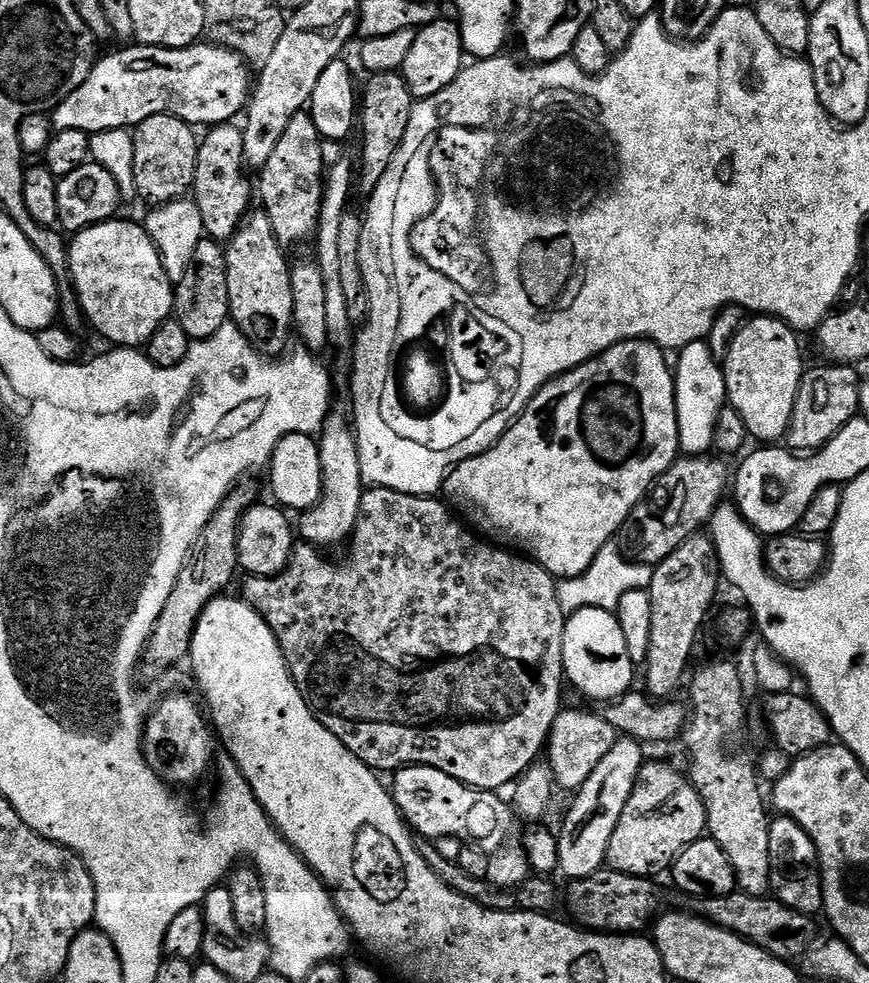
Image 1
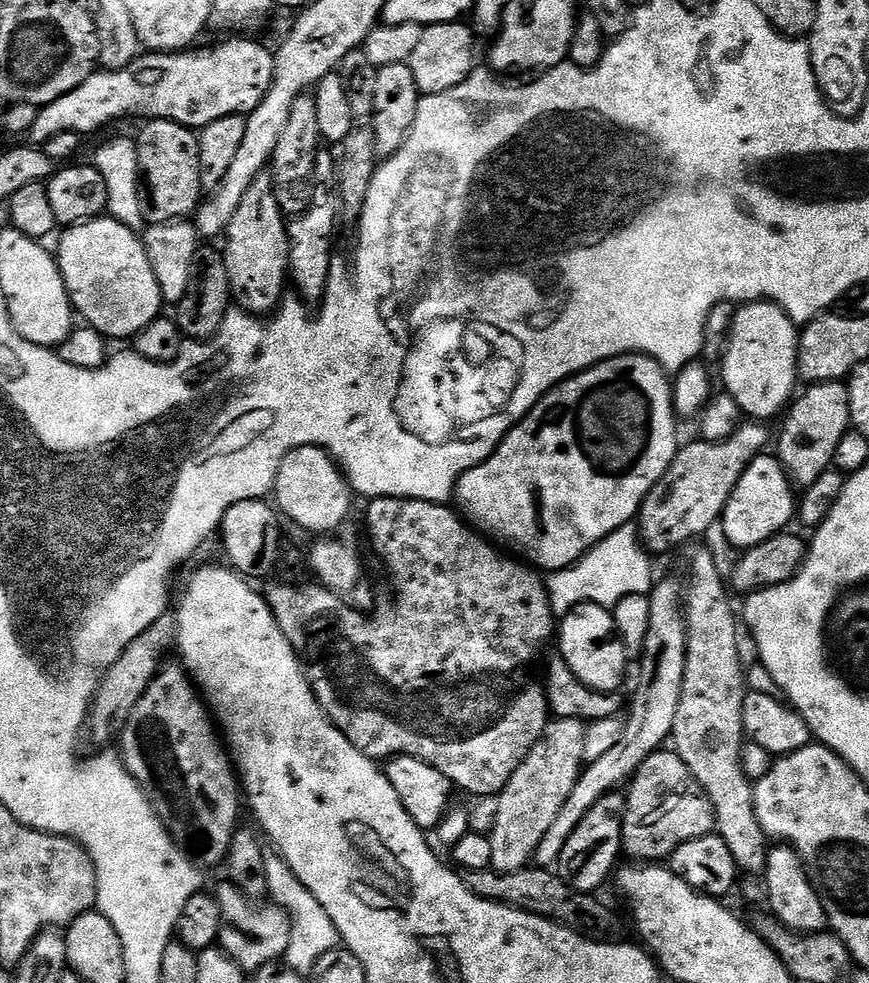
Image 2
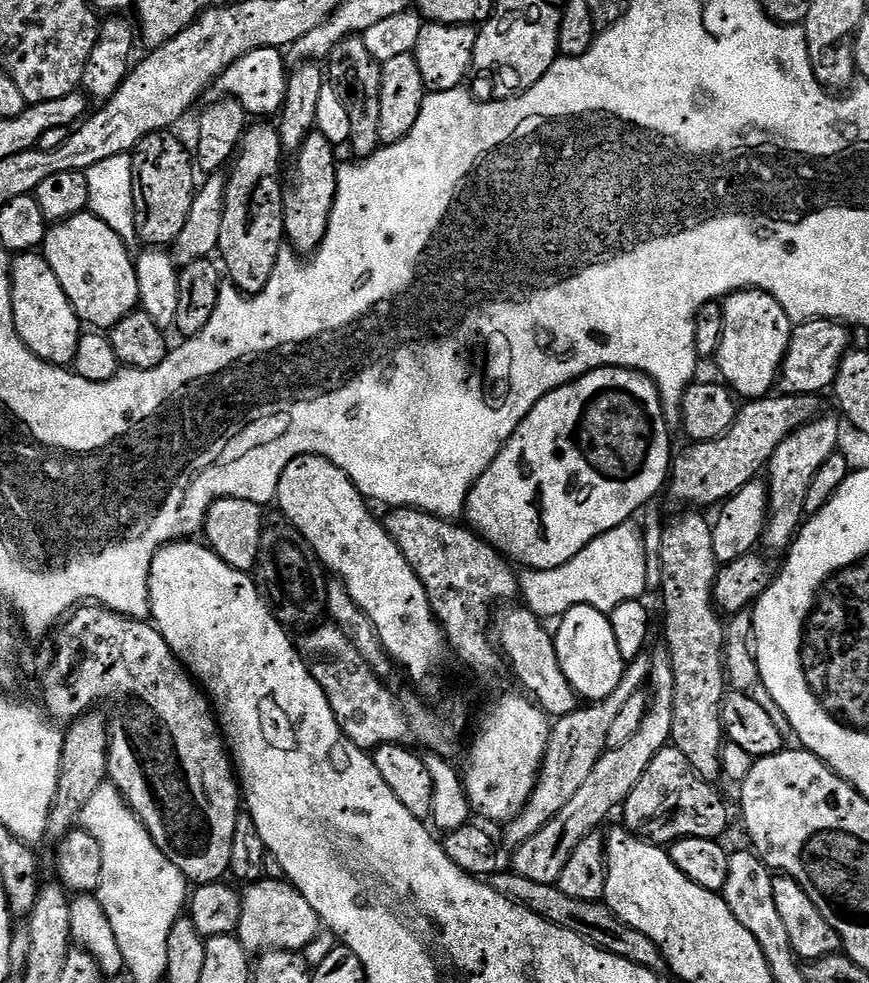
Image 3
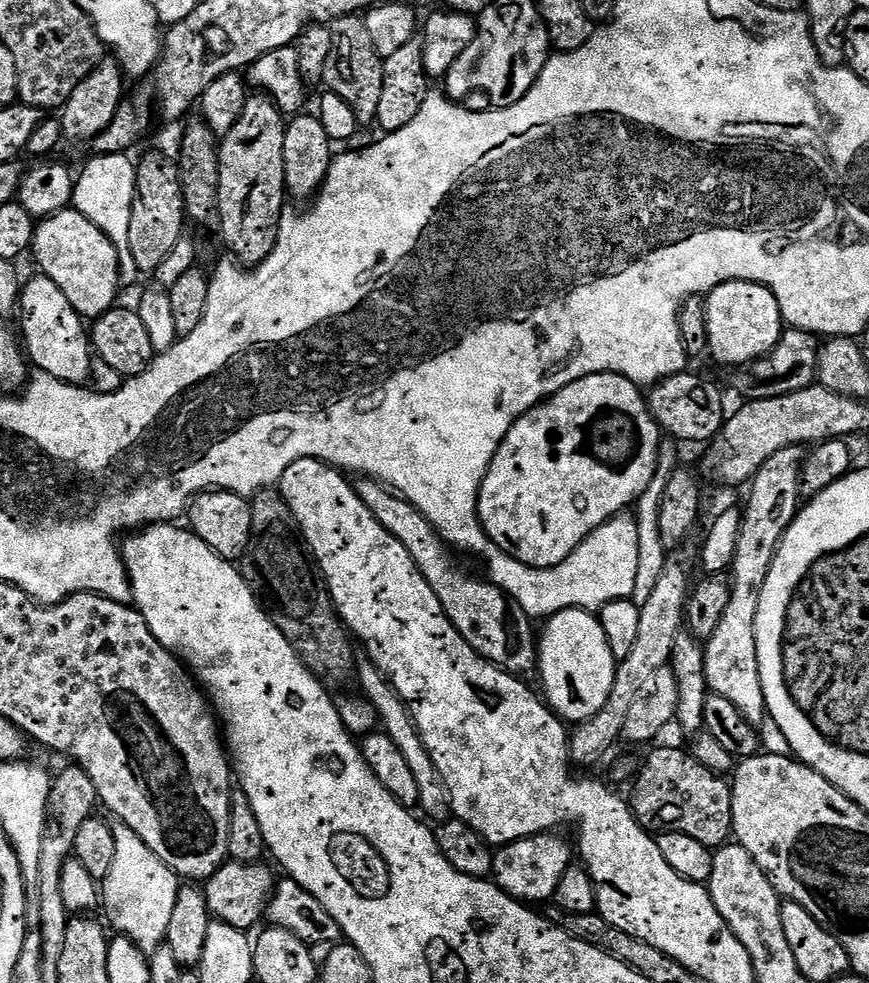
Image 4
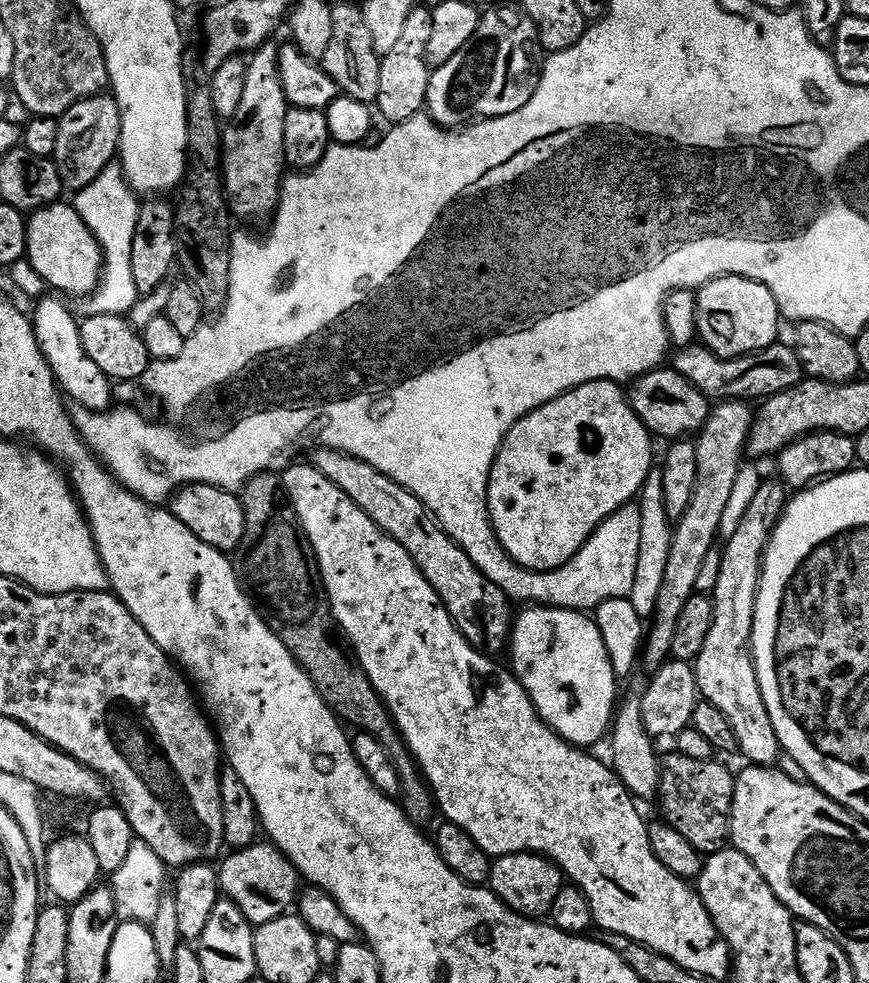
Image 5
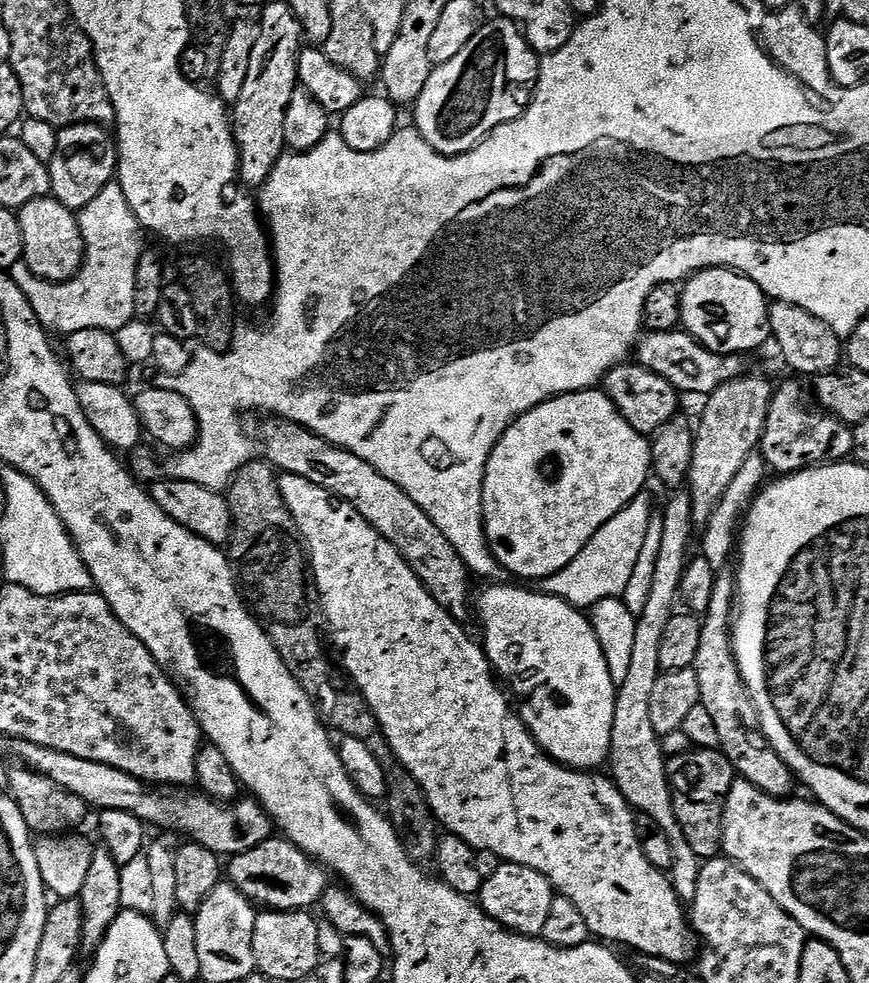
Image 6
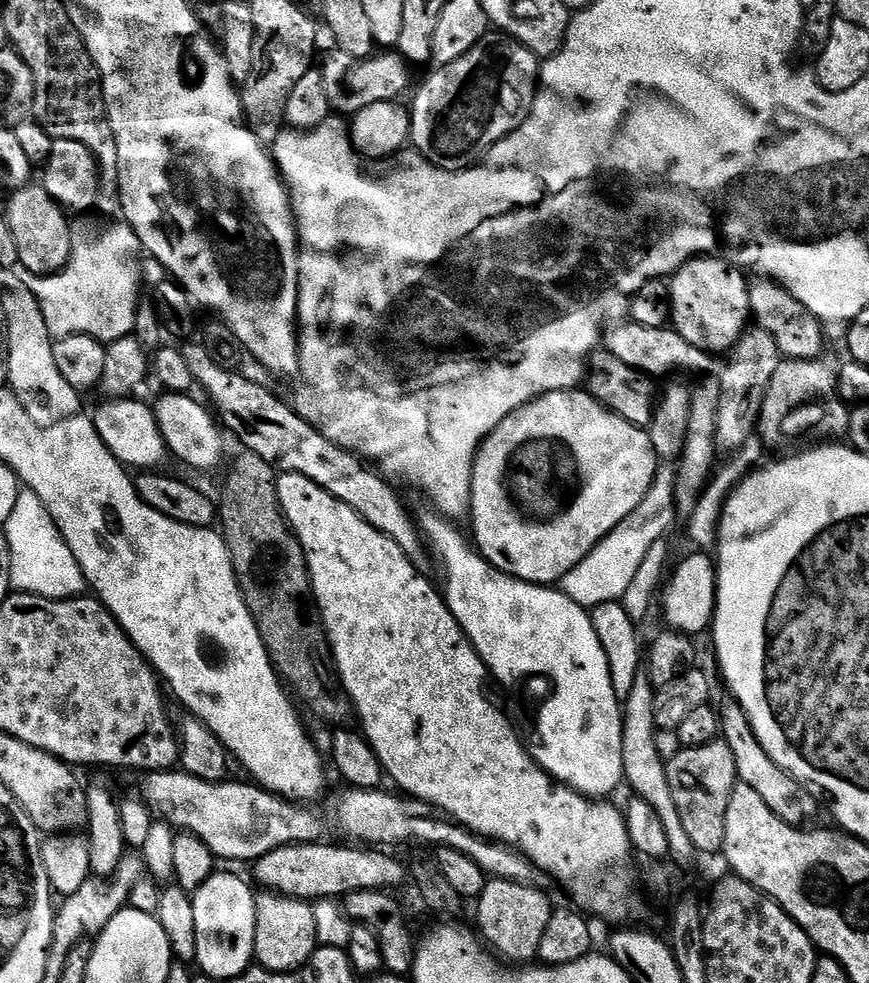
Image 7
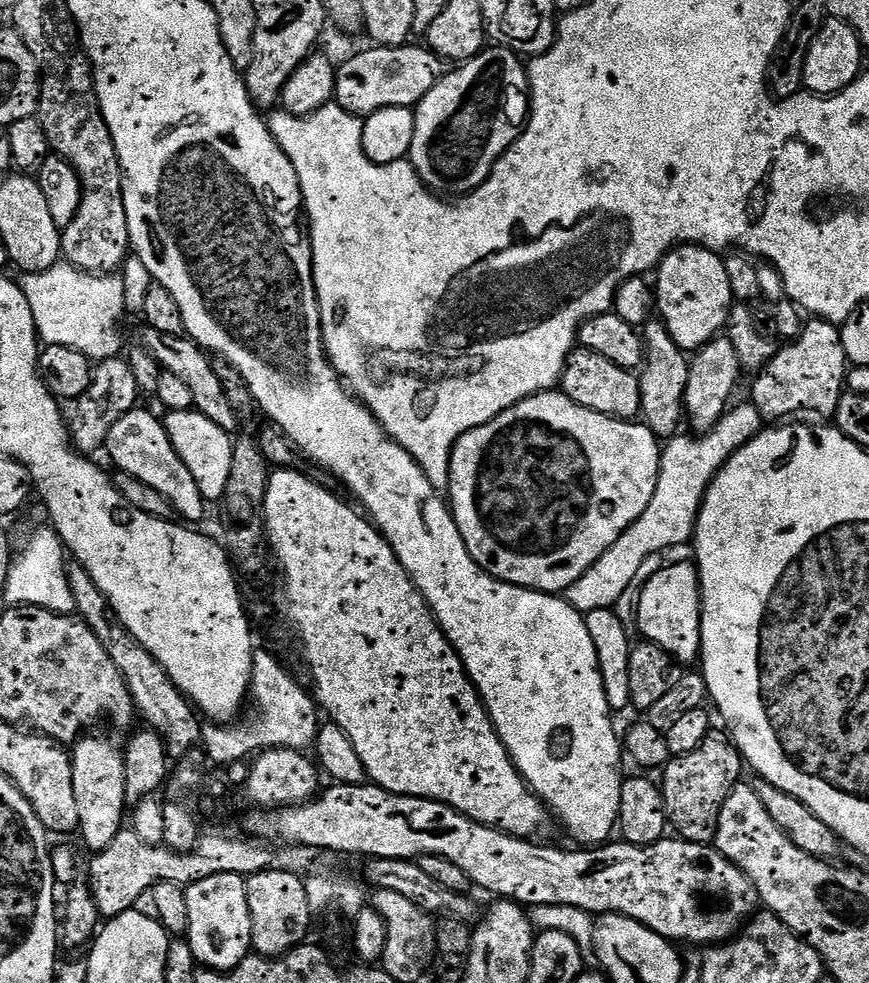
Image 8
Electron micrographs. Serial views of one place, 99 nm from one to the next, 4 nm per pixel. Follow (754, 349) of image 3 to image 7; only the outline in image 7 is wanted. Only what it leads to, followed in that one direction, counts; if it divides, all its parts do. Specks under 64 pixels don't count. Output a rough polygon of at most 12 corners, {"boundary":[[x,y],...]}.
{"boundary":[[717,258],[671,277],[671,327],[709,354],[750,324],[749,281]]}

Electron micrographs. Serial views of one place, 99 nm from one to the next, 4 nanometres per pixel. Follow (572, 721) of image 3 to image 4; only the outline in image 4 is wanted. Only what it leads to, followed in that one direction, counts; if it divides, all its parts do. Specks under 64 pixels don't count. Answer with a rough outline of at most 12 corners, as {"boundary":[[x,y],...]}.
{"boundary":[[669,551],[606,706],[571,729],[573,765],[621,739],[646,681],[672,663],[694,558]]}

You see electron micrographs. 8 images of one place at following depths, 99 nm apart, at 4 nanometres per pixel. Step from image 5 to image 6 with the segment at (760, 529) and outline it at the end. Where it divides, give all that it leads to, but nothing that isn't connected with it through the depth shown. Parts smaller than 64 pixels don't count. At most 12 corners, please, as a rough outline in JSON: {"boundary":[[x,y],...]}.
{"boundary":[[718,572],[694,665],[700,704],[737,777],[788,798],[798,781],[760,729]]}

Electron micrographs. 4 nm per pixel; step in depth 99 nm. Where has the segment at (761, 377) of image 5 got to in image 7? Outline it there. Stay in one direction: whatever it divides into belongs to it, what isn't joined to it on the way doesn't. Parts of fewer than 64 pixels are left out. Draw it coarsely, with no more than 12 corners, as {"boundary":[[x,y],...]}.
{"boundary":[[613,323],[603,351],[649,378],[704,376],[713,357],[670,326]]}

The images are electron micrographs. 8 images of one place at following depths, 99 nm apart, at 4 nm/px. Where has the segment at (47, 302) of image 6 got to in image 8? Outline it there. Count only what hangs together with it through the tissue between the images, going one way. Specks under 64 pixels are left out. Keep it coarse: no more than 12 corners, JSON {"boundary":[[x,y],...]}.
{"boundary":[[25,272],[37,337],[99,362],[125,351],[116,274]]}

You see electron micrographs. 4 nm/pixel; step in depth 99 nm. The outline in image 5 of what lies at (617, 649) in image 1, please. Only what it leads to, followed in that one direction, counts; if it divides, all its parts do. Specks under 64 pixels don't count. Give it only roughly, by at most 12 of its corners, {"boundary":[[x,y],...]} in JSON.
{"boundary":[[528,606],[510,671],[568,744],[609,735],[618,677],[596,621]]}

